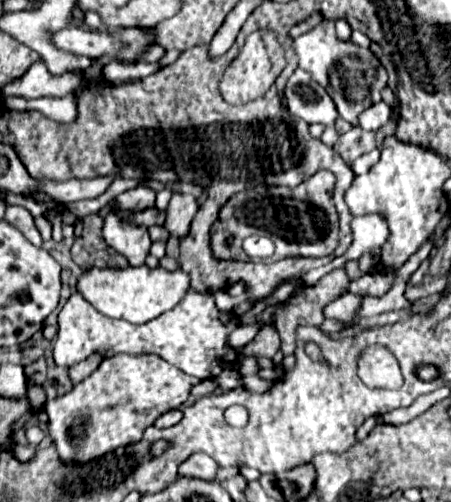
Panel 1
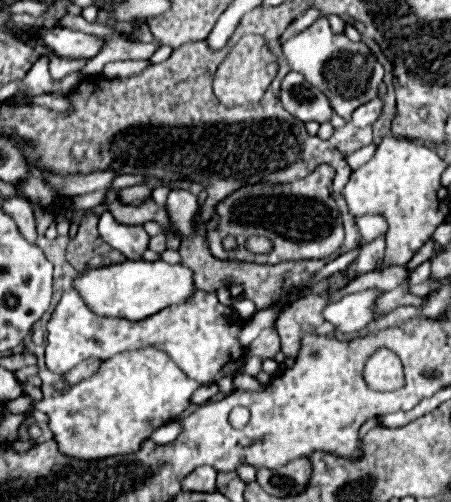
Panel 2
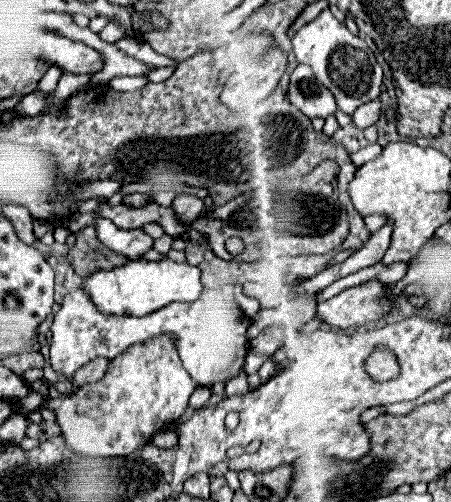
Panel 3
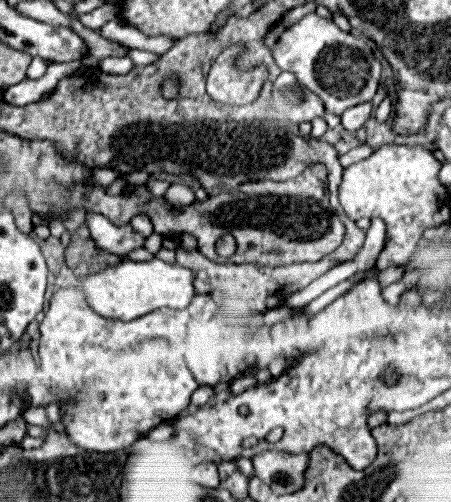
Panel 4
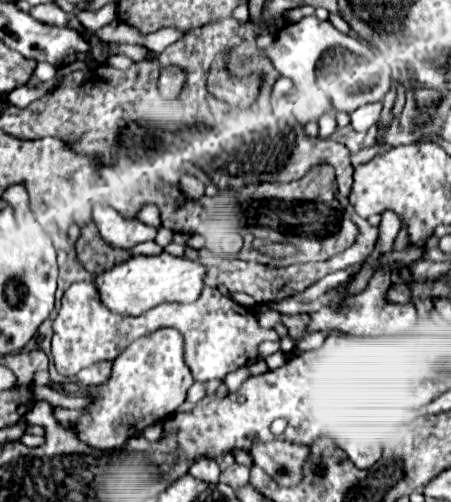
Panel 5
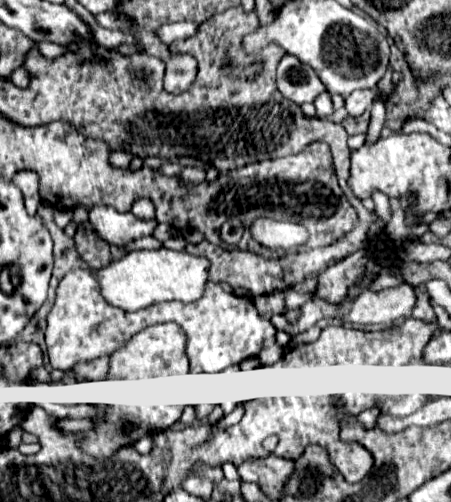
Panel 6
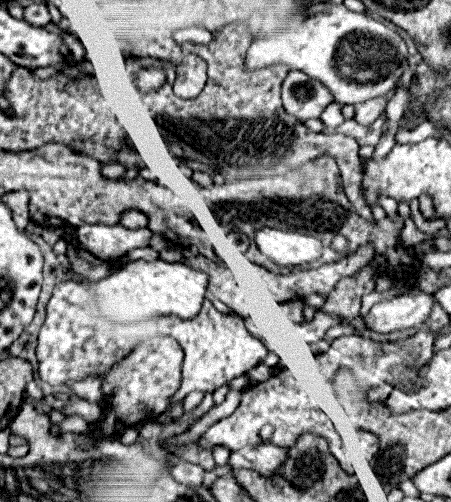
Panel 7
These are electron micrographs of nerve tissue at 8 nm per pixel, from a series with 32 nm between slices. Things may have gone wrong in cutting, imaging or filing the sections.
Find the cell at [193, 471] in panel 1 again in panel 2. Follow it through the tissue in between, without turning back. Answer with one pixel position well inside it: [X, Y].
[202, 481]

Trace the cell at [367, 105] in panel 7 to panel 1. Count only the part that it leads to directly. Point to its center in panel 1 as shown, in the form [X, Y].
[379, 115]

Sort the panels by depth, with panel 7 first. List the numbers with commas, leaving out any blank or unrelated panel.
7, 6, 5, 4, 3, 2, 1

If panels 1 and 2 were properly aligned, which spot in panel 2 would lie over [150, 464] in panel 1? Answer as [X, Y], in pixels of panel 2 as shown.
[152, 481]

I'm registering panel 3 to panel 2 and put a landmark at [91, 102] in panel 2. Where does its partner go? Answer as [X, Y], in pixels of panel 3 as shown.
[95, 115]

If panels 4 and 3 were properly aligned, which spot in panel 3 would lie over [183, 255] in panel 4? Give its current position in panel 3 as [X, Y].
[194, 254]

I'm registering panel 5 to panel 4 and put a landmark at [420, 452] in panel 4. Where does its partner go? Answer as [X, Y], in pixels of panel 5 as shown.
[424, 452]

